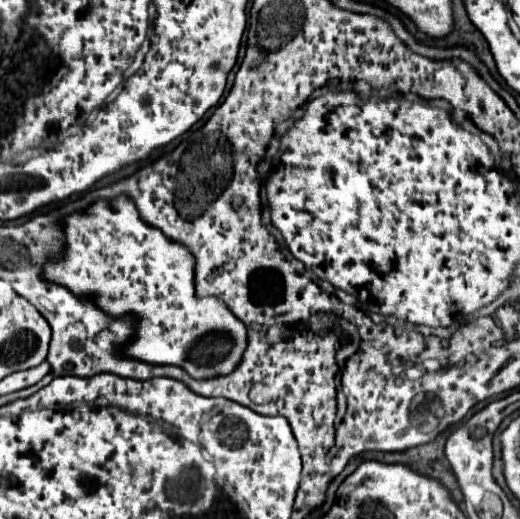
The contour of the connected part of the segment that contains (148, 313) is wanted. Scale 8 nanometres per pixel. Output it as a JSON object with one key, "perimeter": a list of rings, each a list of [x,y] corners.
{"perimeter":[[[119,194],[111,200],[97,200],[87,210],[73,212],[61,222],[65,234],[63,258],[49,260],[41,270],[41,278],[69,288],[83,300],[95,300],[95,304],[113,318],[133,316],[133,338],[117,348],[121,356],[147,364],[179,366],[197,380],[225,376],[237,368],[247,348],[245,324],[225,306],[225,302],[221,302],[221,298],[199,298],[195,294],[195,258],[191,250],[169,240],[161,230],[155,230],[155,226],[141,222],[139,210],[127,194]]]}

